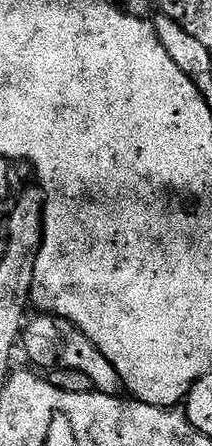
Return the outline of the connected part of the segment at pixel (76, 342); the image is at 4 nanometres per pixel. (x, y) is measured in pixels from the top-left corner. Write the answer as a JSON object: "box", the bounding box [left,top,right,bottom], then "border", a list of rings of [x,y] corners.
{"box":[20,312,124,398],"border":[[[45,312],[37,315],[39,318],[31,317],[25,323],[20,339],[21,349],[26,349],[26,354],[39,366],[37,369],[42,372],[49,372],[56,369],[71,369],[84,372],[92,380],[94,390],[99,394],[107,394],[113,398],[123,393],[124,387],[120,380],[120,372],[112,368],[108,356],[80,332],[80,328],[73,326],[67,318],[60,318]]]}

